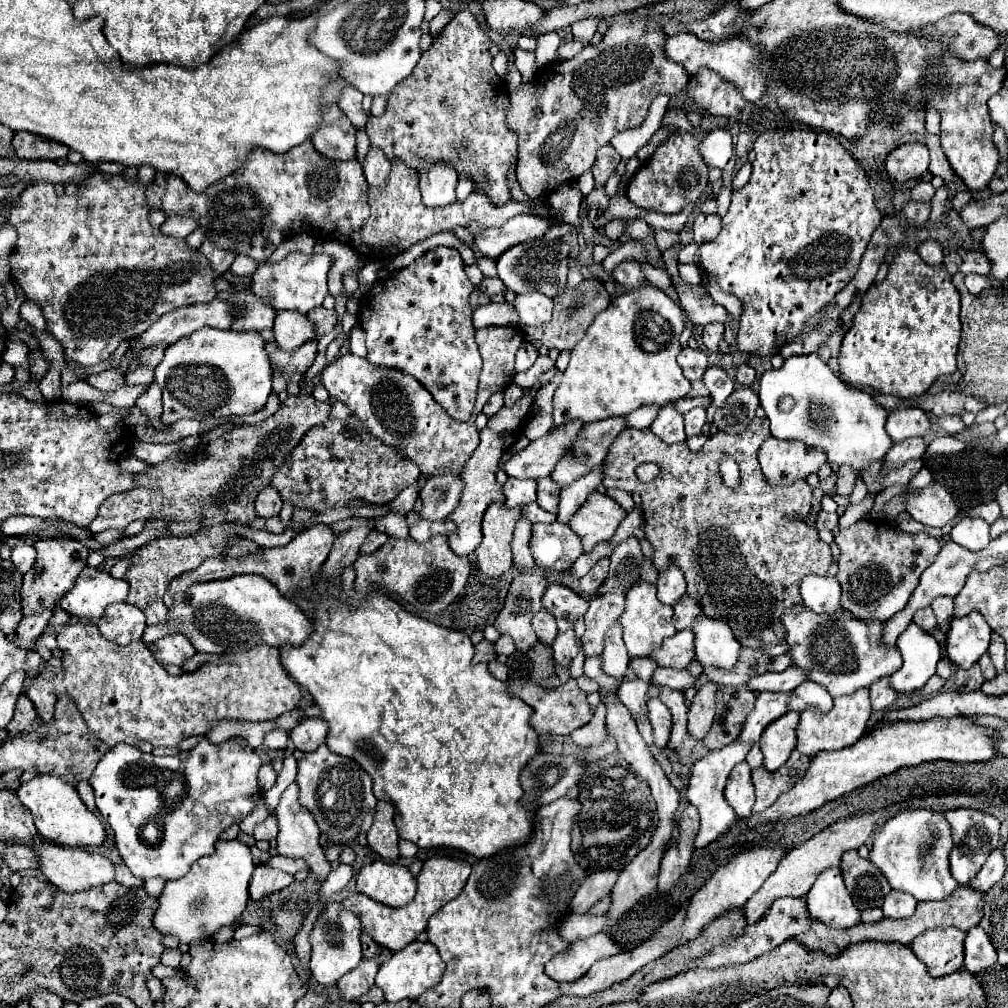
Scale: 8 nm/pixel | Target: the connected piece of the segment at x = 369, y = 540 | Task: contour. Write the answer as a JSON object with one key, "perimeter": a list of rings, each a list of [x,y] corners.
{"perimeter":[[[374,527],[370,531],[370,535],[366,537],[366,543],[362,545],[362,551],[360,553],[374,553],[378,547],[382,547],[386,543],[386,539],[388,539],[388,535],[384,531],[380,531],[380,529]]]}

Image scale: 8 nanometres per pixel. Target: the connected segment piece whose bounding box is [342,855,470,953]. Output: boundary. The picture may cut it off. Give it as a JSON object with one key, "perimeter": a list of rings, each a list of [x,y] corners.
{"perimeter":[[[430,857],[422,871],[418,873],[418,891],[416,897],[400,908],[391,908],[382,903],[372,901],[370,897],[362,895],[362,893],[354,893],[348,895],[346,899],[342,899],[344,907],[354,911],[360,919],[362,931],[368,933],[380,947],[396,953],[400,949],[404,949],[410,941],[414,941],[418,937],[418,933],[422,933],[428,925],[428,919],[440,911],[450,899],[456,899],[460,895],[460,891],[466,885],[466,879],[470,875],[470,865],[466,861],[458,861],[458,859],[450,859],[450,857]]]}

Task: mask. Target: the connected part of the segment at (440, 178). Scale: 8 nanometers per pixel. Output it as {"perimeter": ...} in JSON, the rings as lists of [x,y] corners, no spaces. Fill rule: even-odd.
{"perimeter":[[[434,165],[426,173],[420,173],[420,191],[422,191],[422,203],[426,207],[446,207],[456,201],[456,171],[450,165]]]}

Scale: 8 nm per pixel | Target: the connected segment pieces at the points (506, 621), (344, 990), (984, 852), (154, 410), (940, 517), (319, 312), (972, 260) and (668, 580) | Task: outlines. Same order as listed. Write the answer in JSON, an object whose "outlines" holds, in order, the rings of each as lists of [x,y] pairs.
{"outlines":[[[[534,569],[524,573],[518,571],[512,579],[508,597],[494,625],[502,635],[510,635],[514,639],[518,651],[528,651],[538,643],[530,619],[542,609],[542,595],[546,587],[546,577]]],[[[364,959],[356,969],[346,973],[346,977],[342,977],[338,981],[340,997],[344,1001],[350,1001],[350,1003],[358,1001],[374,985],[376,973],[378,973],[378,963],[372,959]]],[[[948,809],[944,811],[944,817],[952,827],[952,839],[954,839],[954,847],[950,851],[952,877],[960,885],[968,885],[968,881],[982,869],[986,857],[998,847],[1000,821],[994,815],[988,815],[978,809]]],[[[152,383],[140,397],[138,397],[138,401],[136,401],[136,407],[140,407],[144,413],[146,413],[146,417],[150,419],[150,423],[156,427],[156,429],[160,429],[160,431],[168,431],[170,429],[170,425],[166,425],[166,423],[162,423],[162,389],[156,385],[156,383]]],[[[930,483],[924,489],[908,493],[906,511],[920,523],[930,527],[944,527],[958,515],[952,495],[940,483]]],[[[316,307],[316,309],[312,309],[312,311],[308,313],[308,319],[314,321],[314,325],[316,325],[316,339],[318,339],[318,337],[322,337],[324,333],[328,333],[328,331],[334,329],[334,325],[336,325],[336,321],[338,321],[338,315],[336,315],[334,311],[324,309],[324,307]]],[[[966,251],[966,259],[964,263],[960,265],[960,271],[966,275],[966,273],[980,273],[980,275],[986,275],[990,271],[990,261],[988,257],[982,253],[982,251]]],[[[670,567],[668,571],[660,573],[658,579],[658,599],[664,605],[676,605],[686,595],[686,579],[678,567]]]]}

